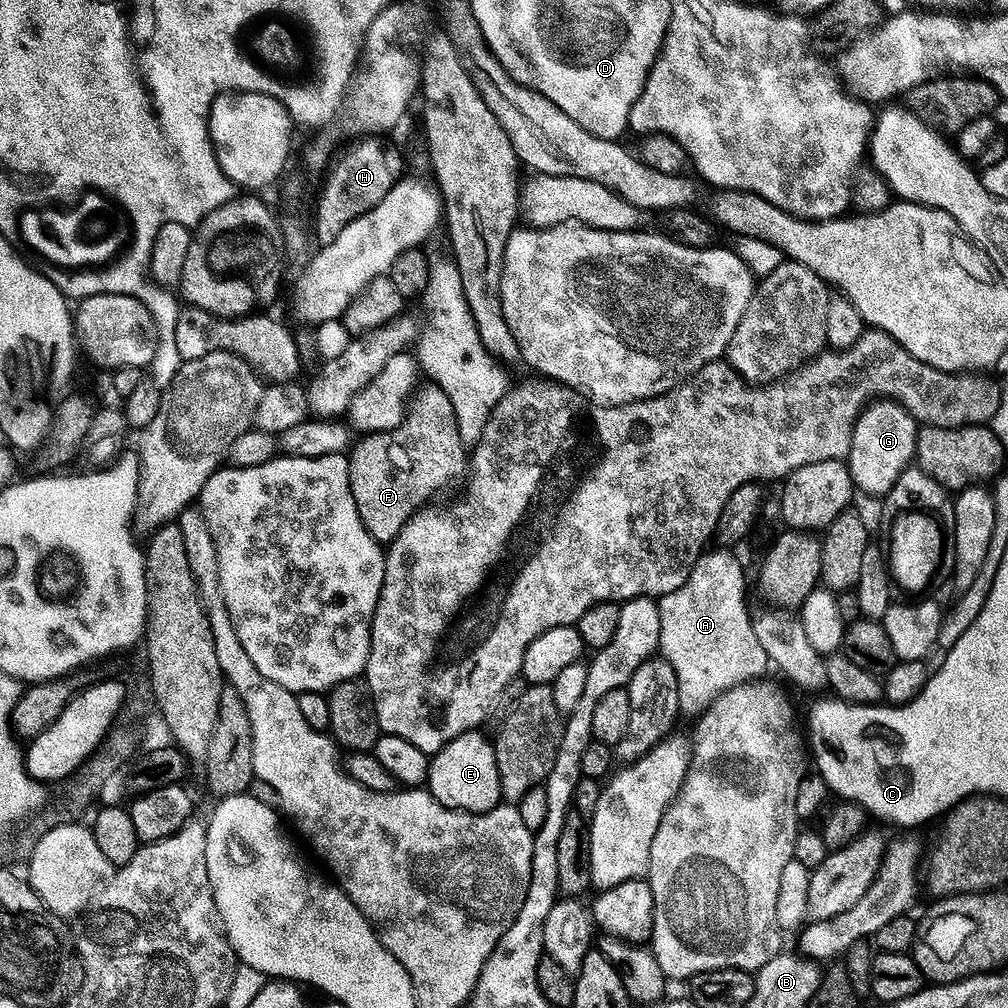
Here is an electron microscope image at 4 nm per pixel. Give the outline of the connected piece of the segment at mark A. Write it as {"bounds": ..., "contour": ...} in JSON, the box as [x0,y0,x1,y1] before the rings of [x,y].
{"bounds":[659,547,770,710],"contour":[[[717,547],[716,552],[705,551],[696,559],[686,582],[678,586],[670,594],[659,597],[660,631],[659,655],[674,670],[680,687],[680,706],[687,710],[695,704],[707,705],[710,698],[731,688],[734,684],[745,684],[749,680],[759,680],[770,668],[766,650],[762,650],[762,642],[758,642],[758,634],[754,634],[752,625],[753,613],[748,612],[748,604],[744,601],[744,570],[735,551]]]}

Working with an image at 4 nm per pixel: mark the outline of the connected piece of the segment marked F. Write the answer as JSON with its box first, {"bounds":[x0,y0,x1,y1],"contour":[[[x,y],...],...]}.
{"bounds":[348,382,466,542],"contour":[[[424,382],[417,387],[405,413],[404,421],[396,428],[391,428],[389,432],[370,432],[361,435],[359,439],[353,443],[348,456],[348,473],[350,474],[350,494],[354,494],[354,506],[358,506],[358,514],[362,518],[364,528],[379,542],[391,542],[402,530],[402,526],[406,526],[406,522],[415,512],[419,512],[425,507],[451,480],[456,480],[465,475],[466,472],[466,445],[462,442],[462,438],[458,434],[458,418],[454,414],[454,406],[450,402],[450,398],[440,387],[434,382]]]}

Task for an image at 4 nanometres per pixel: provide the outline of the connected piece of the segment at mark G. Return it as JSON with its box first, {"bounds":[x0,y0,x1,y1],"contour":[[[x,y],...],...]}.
{"bounds":[846,398,917,498],"contour":[[[881,398],[869,404],[852,428],[852,445],[846,457],[853,485],[877,498],[887,496],[905,468],[913,463],[917,431],[917,420],[895,400]]]}

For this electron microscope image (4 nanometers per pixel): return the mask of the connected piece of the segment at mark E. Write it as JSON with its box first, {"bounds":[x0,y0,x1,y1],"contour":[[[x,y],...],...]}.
{"bounds":[426,730,501,812],"contour":[[[480,730],[463,732],[431,753],[426,791],[442,806],[457,808],[459,812],[489,812],[501,803],[496,750],[493,741],[483,734]]]}

